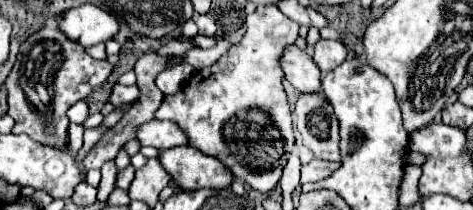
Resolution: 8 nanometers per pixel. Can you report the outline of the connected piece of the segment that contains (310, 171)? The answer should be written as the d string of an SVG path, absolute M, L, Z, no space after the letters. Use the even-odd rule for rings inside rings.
M312 159L308 165L302 165L302 179L300 179L300 183L308 183L308 181L322 181L322 179L326 179L328 175L332 175L338 167L340 167L340 163Z

